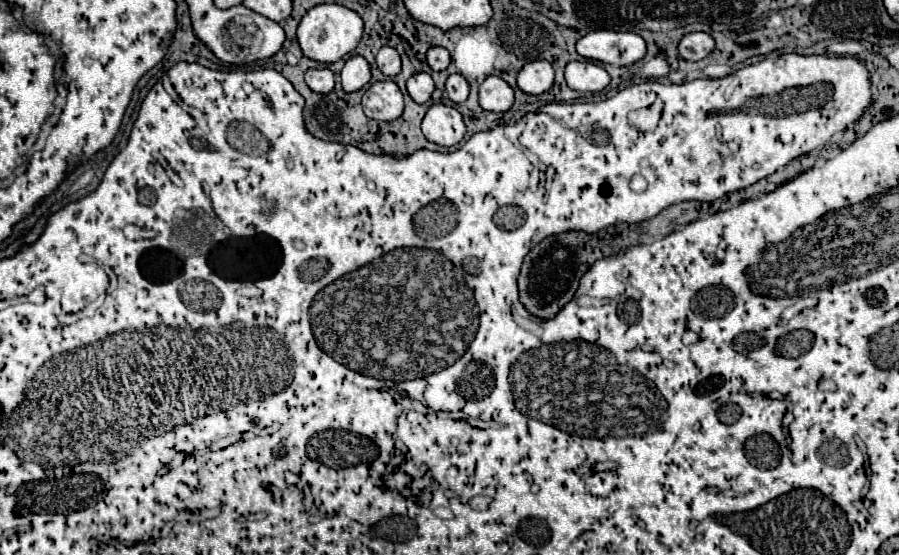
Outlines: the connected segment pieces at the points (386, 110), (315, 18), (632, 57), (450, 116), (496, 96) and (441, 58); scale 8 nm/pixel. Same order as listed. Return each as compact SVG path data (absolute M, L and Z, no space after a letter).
M376 82L364 92L362 108L372 120L396 120L404 110L404 98L394 82Z
M320 4L308 10L298 24L298 44L306 58L322 62L322 64L334 64L342 60L346 54L350 54L362 38L362 18L338 4Z
M598 30L578 40L576 52L586 60L604 62L612 66L628 66L644 58L646 44L634 32Z
M436 104L436 106L430 106L426 112L422 120L422 132L430 142L450 148L462 142L466 134L466 126L464 126L462 114L456 108Z
M488 76L480 86L480 106L488 112L506 112L514 102L512 88L498 76Z
M430 48L428 54L426 54L426 60L428 60L428 66L434 70L434 72L440 72L440 70L446 70L450 66L450 54L446 48Z

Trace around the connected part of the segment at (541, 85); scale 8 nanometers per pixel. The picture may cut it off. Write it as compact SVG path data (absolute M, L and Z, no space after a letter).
M548 60L528 62L518 72L518 88L526 94L544 94L554 84L554 68Z

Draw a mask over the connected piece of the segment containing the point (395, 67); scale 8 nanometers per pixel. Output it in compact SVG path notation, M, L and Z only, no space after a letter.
M390 46L380 48L380 52L376 54L376 64L378 64L380 72L384 76L388 76L388 78L398 76L400 74L400 66L402 66L400 64L400 54L394 48L390 48Z

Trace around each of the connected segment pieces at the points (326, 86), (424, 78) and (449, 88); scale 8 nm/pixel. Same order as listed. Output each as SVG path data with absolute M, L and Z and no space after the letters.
M316 68L306 72L306 84L318 94L328 94L334 90L334 74L328 68Z
M418 72L418 74L414 74L414 76L406 82L406 88L408 88L410 98L412 98L416 104L424 104L424 102L428 102L430 96L432 96L432 92L436 90L432 76L426 74L426 72Z
M452 74L446 80L446 92L448 92L448 98L454 104L462 104L468 98L468 94L470 94L470 86L460 74Z

